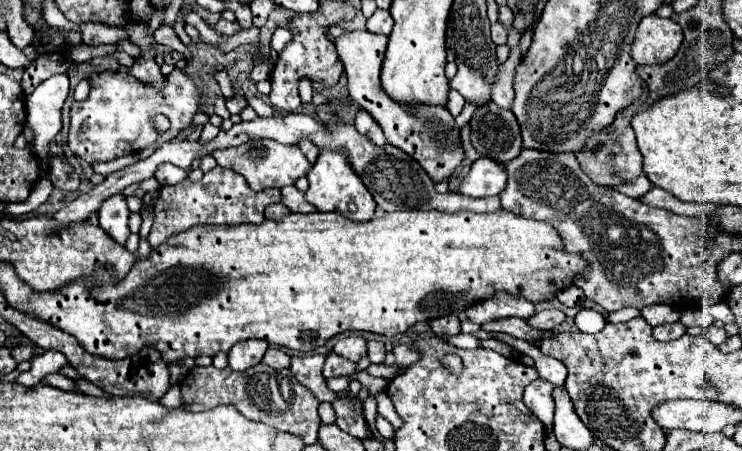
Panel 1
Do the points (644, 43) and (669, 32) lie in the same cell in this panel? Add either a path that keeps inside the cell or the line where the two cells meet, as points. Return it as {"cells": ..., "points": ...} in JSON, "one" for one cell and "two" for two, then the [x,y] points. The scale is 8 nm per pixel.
{"cells":"one","points":[[648,40]]}

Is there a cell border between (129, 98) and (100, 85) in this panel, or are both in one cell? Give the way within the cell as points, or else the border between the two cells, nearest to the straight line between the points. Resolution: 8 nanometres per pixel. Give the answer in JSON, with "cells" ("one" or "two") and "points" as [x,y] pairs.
{"cells":"one","points":[[114,88]]}

